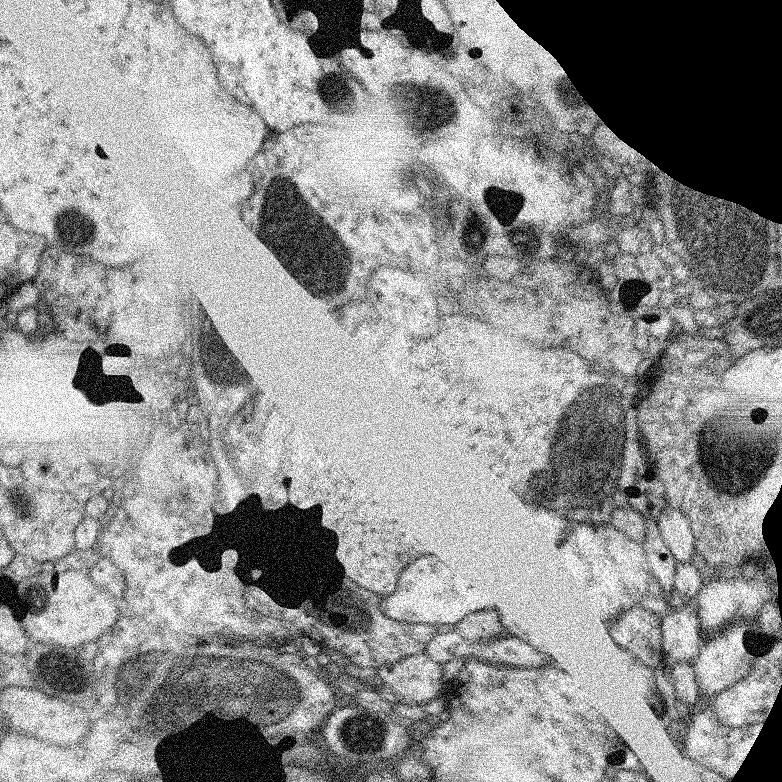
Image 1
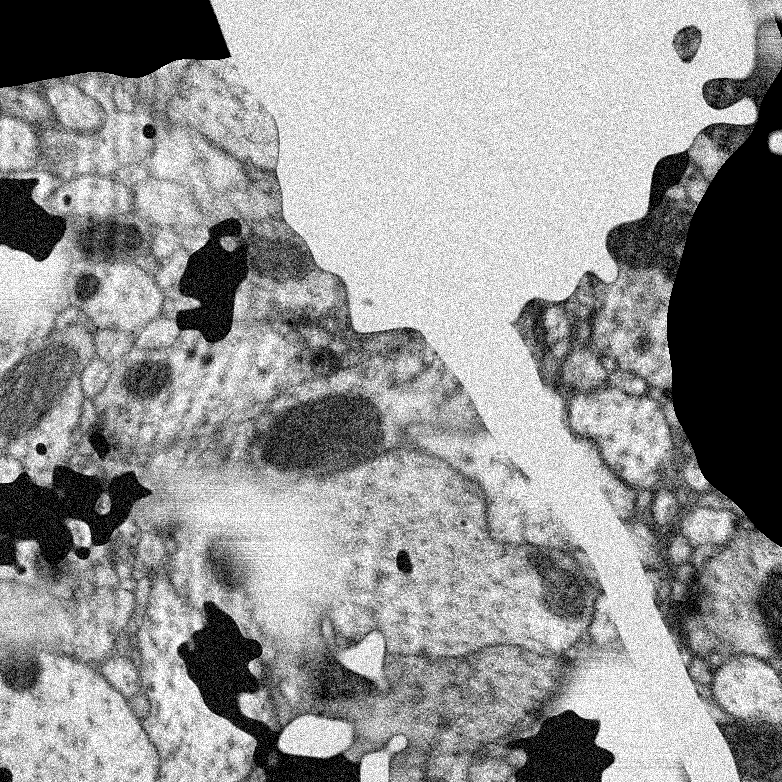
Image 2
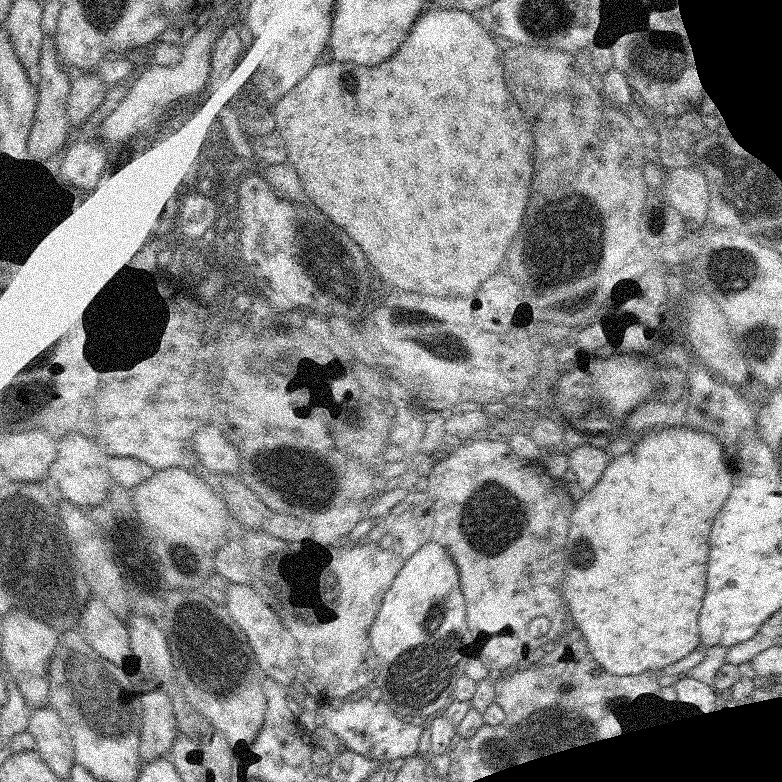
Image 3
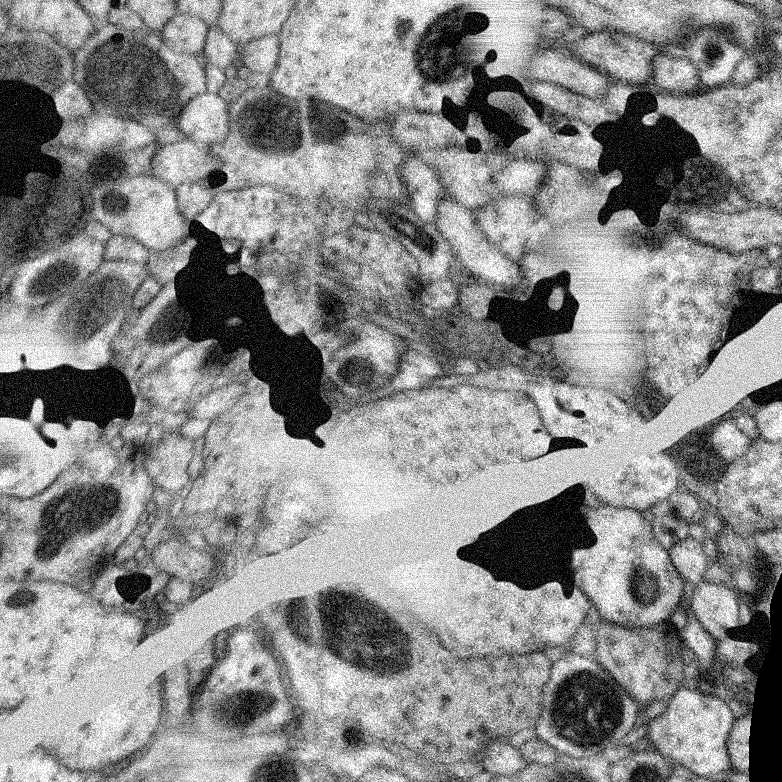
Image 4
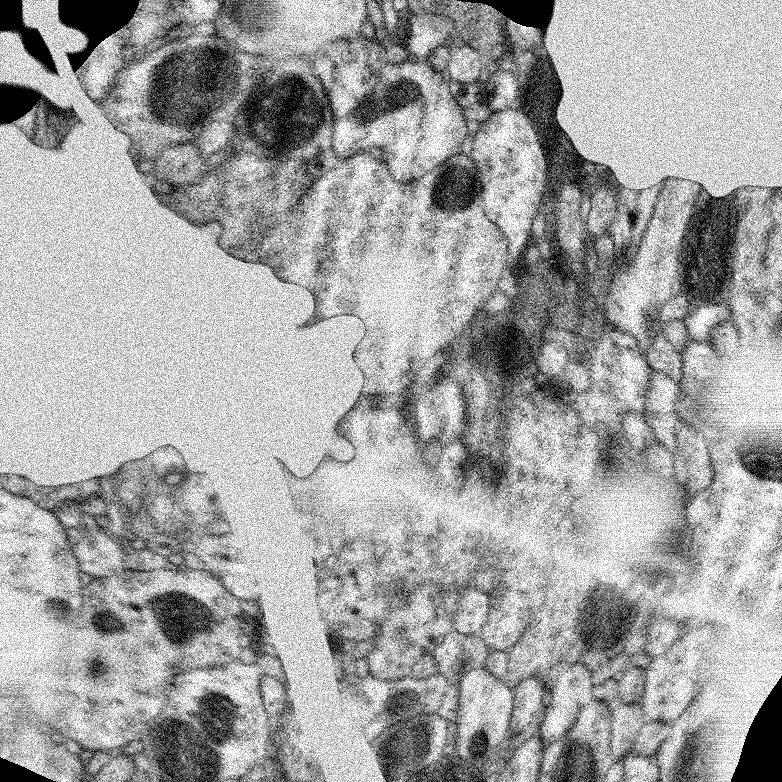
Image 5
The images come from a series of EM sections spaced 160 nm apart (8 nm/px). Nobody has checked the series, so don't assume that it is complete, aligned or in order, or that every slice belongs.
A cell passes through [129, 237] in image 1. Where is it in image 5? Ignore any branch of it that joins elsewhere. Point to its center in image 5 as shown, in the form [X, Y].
[0, 584]

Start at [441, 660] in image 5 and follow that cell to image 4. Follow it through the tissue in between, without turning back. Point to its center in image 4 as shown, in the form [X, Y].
[170, 267]

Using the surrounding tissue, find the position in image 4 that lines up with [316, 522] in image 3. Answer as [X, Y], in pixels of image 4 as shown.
[144, 321]

